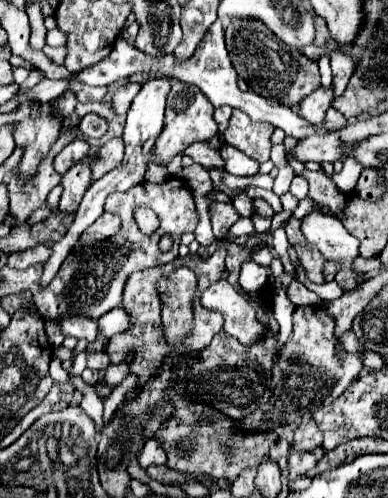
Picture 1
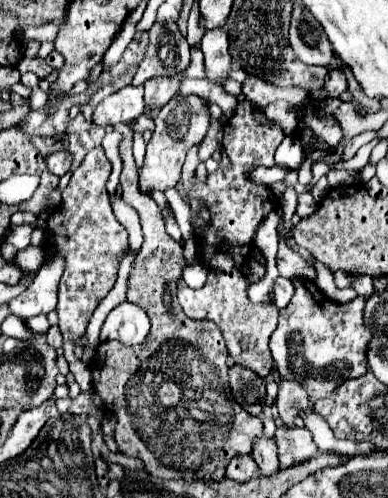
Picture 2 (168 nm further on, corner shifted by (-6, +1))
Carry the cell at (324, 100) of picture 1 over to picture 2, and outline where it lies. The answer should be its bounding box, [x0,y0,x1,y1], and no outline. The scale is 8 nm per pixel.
[322,71,346,99]

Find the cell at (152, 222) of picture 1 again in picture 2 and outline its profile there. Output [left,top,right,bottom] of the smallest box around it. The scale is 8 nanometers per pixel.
[90,125,262,481]

